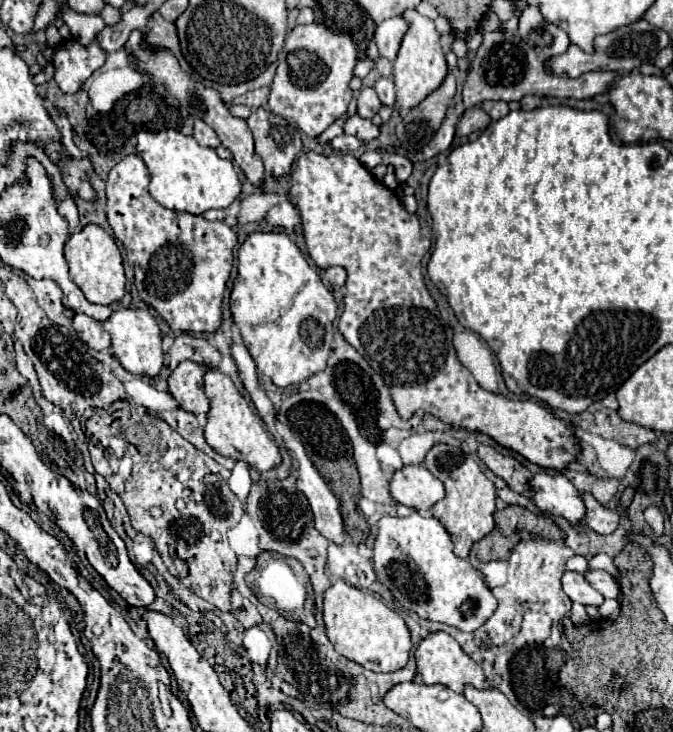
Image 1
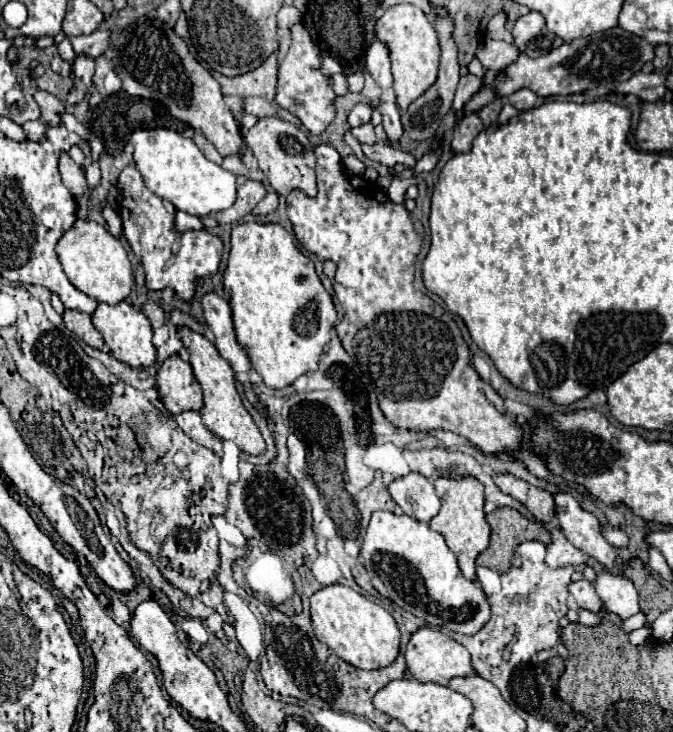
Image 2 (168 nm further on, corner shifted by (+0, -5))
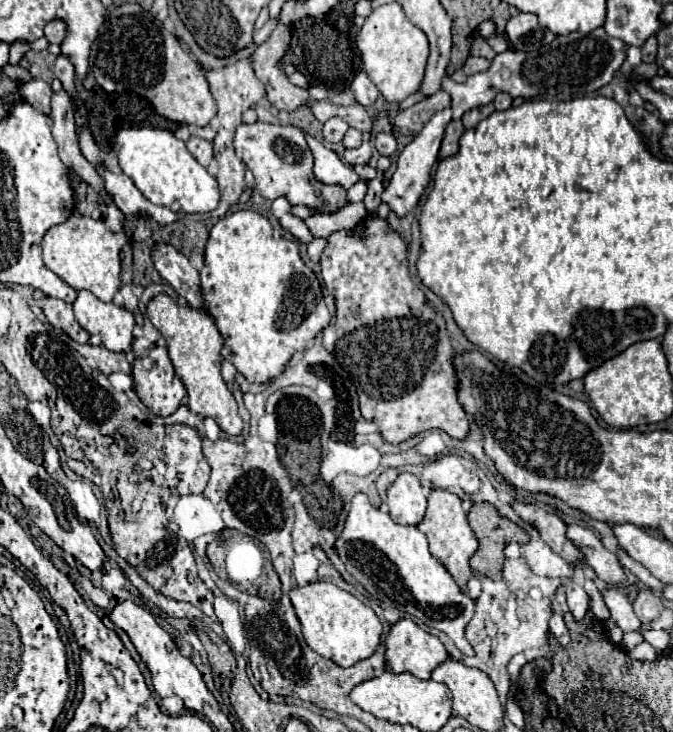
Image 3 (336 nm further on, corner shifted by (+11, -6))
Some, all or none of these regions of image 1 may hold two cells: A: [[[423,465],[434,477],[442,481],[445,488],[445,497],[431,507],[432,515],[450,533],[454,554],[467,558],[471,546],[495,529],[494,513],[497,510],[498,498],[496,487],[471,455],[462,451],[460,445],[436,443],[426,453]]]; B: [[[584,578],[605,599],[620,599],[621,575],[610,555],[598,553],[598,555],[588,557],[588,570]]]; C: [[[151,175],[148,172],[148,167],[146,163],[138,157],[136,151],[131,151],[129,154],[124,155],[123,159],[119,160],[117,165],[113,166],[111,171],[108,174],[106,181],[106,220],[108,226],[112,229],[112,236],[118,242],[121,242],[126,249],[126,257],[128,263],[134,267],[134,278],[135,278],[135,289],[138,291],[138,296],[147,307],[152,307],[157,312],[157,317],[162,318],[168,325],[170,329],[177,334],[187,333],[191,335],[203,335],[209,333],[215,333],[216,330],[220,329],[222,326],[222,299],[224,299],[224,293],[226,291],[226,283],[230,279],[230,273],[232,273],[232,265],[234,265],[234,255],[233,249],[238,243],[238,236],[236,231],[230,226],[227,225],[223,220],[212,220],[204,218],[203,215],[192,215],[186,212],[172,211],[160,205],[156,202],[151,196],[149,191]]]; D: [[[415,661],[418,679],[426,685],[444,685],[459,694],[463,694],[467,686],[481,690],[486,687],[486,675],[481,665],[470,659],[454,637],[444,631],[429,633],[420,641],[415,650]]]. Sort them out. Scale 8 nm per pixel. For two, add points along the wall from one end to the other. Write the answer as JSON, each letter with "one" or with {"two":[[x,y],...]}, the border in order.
{"A":"one","B":{"two":[[588,570],[605,570],[619,583]]},"C":"one","D":"one"}

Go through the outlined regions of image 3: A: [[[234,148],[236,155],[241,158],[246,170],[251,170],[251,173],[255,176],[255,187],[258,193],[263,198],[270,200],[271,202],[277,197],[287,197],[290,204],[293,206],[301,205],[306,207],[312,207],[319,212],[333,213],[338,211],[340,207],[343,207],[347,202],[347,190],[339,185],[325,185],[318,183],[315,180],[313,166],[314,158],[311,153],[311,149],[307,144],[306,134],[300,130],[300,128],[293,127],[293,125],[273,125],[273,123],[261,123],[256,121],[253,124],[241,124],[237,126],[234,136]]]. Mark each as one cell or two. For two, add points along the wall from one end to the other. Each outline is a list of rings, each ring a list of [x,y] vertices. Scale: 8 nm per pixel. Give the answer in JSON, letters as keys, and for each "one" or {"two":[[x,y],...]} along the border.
{"A":"one"}

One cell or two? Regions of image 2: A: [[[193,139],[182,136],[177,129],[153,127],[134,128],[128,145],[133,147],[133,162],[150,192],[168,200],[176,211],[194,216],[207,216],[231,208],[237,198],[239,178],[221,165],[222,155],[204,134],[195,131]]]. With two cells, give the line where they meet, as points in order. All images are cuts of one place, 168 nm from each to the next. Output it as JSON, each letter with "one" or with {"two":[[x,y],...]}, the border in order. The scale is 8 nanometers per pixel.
{"A":{"two":[[193,138],[195,145],[210,160],[220,165]]}}

